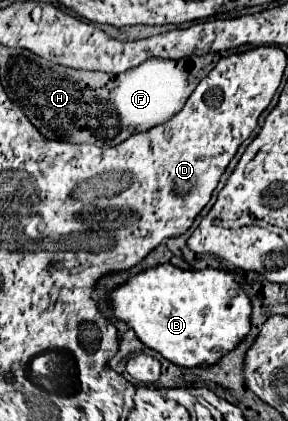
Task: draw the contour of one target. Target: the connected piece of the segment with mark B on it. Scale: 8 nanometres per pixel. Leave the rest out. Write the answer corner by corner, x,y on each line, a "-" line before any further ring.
159,264
111,290
111,310
151,350
177,366
209,366
239,344
249,332
251,302
239,284
223,270
183,270

